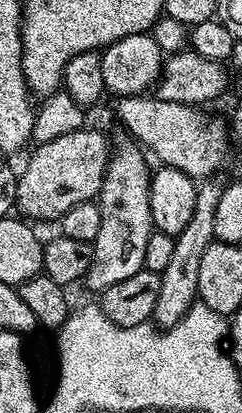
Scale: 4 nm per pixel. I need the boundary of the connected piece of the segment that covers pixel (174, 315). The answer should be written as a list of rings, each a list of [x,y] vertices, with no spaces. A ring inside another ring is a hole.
[[[206,178],[198,184],[196,190],[196,210],[192,210],[192,218],[184,230],[176,237],[172,246],[172,259],[164,266],[160,282],[160,294],[156,294],[156,310],[152,317],[155,325],[171,328],[198,300],[198,275],[200,274],[200,258],[204,258],[204,250],[215,243],[212,225],[216,219],[216,206],[220,203],[220,194],[224,187],[218,178]]]

